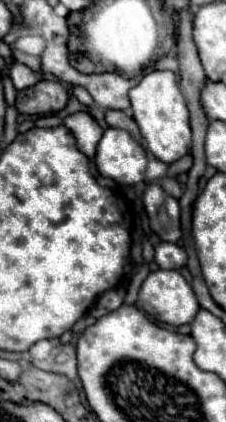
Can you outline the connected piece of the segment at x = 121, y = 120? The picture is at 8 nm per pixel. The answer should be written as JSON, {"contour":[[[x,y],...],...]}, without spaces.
{"contour":[[[106,110],[106,124],[112,128],[118,126],[118,128],[130,132],[134,138],[138,138],[138,142],[142,142],[142,136],[140,136],[136,122],[130,116],[126,116],[122,110]]]}

